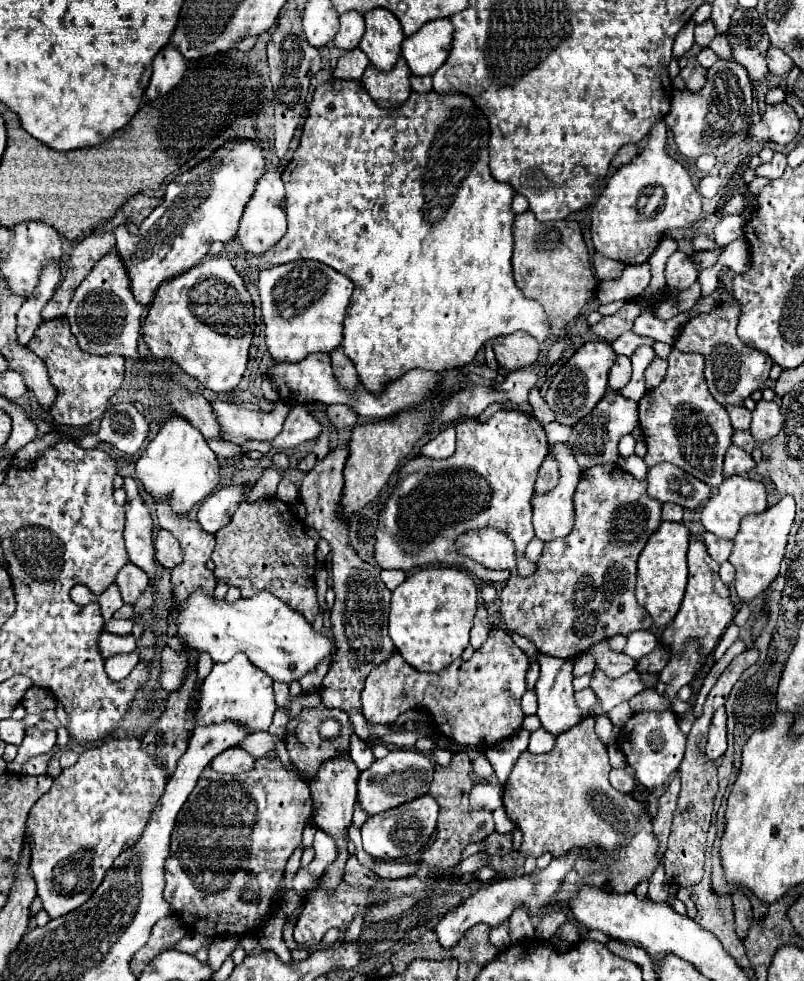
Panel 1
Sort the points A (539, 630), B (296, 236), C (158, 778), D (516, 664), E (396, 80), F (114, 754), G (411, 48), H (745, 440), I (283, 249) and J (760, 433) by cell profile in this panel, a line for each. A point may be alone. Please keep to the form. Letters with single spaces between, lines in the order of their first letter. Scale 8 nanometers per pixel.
A
B I
C F
D
E
G
H
J

